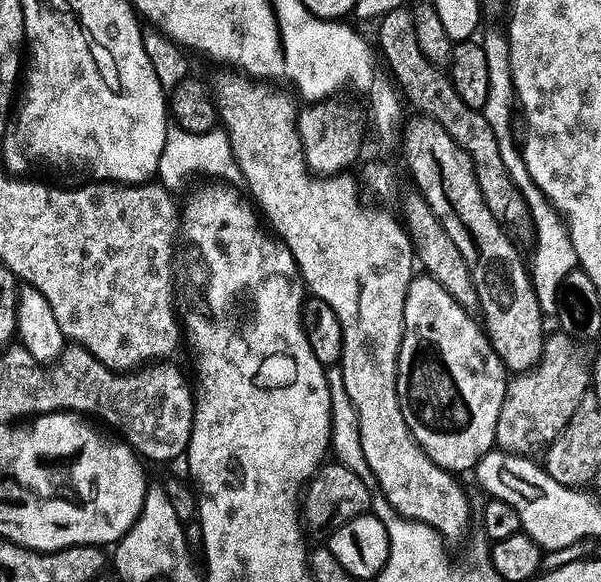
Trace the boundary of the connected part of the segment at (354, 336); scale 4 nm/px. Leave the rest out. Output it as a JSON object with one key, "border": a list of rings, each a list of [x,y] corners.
{"border":[[[238,72],[223,73],[227,74],[219,74],[215,78],[213,101],[218,109],[218,121],[223,126],[225,124],[225,133],[231,139],[243,182],[251,185],[252,196],[259,201],[272,228],[283,237],[282,245],[294,256],[306,289],[323,300],[340,321],[344,332],[341,367],[345,390],[359,417],[361,448],[378,488],[383,489],[382,497],[401,517],[432,526],[444,539],[461,537],[471,520],[471,502],[459,487],[460,479],[442,470],[419,447],[409,432],[409,424],[405,424],[397,392],[405,304],[417,269],[415,247],[404,223],[398,217],[390,218],[383,210],[366,210],[359,199],[359,186],[353,179],[347,178],[349,176],[317,180],[303,154],[302,138],[298,132],[301,110],[299,106],[295,107],[296,99],[290,93],[271,84],[260,84]]]}

